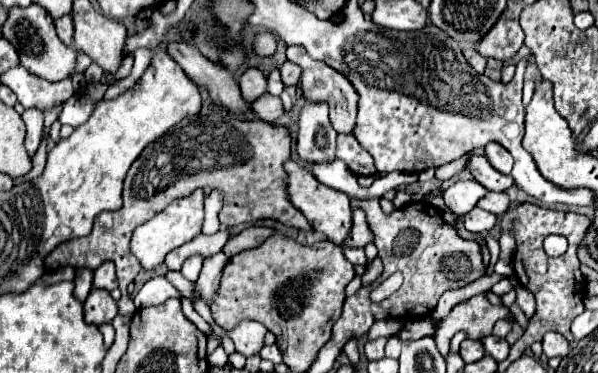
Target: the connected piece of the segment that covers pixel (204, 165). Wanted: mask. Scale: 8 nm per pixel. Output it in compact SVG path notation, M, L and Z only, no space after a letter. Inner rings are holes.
M208 114L208 116L190 116L186 120L182 120L180 124L176 124L174 128L170 128L166 134L162 134L156 142L148 144L144 148L144 152L138 156L138 160L130 166L126 180L124 180L124 206L116 212L102 212L96 216L94 222L98 222L92 230L90 236L86 238L74 238L68 240L64 244L60 244L56 250L52 250L52 254L48 254L48 258L44 260L46 270L54 272L62 266L74 266L74 268L90 268L96 270L102 262L112 260L116 264L116 274L118 274L118 282L120 282L120 290L122 290L122 298L118 300L118 308L120 314L130 314L136 310L134 302L128 296L128 284L136 278L136 274L142 270L138 258L130 252L130 238L136 226L148 222L150 218L154 218L158 212L162 212L172 200L188 196L190 190L196 188L204 188L204 190L212 190L212 188L220 188L224 192L224 208L220 212L220 222L224 226L236 226L236 224L244 224L244 222L256 222L260 218L276 218L286 226L294 226L298 230L312 230L310 222L304 218L304 214L290 202L288 198L288 174L284 170L284 164L290 160L290 146L292 146L292 136L290 130L284 126L276 126L264 120L238 120L232 116L220 116L220 114Z

